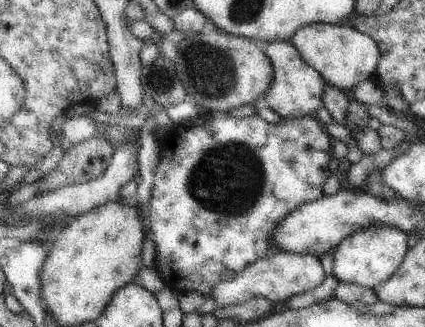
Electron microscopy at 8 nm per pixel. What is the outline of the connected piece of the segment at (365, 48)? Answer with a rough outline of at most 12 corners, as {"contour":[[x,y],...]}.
{"contour":[[307,25],[301,58],[343,92],[376,77],[378,44],[356,28]]}

